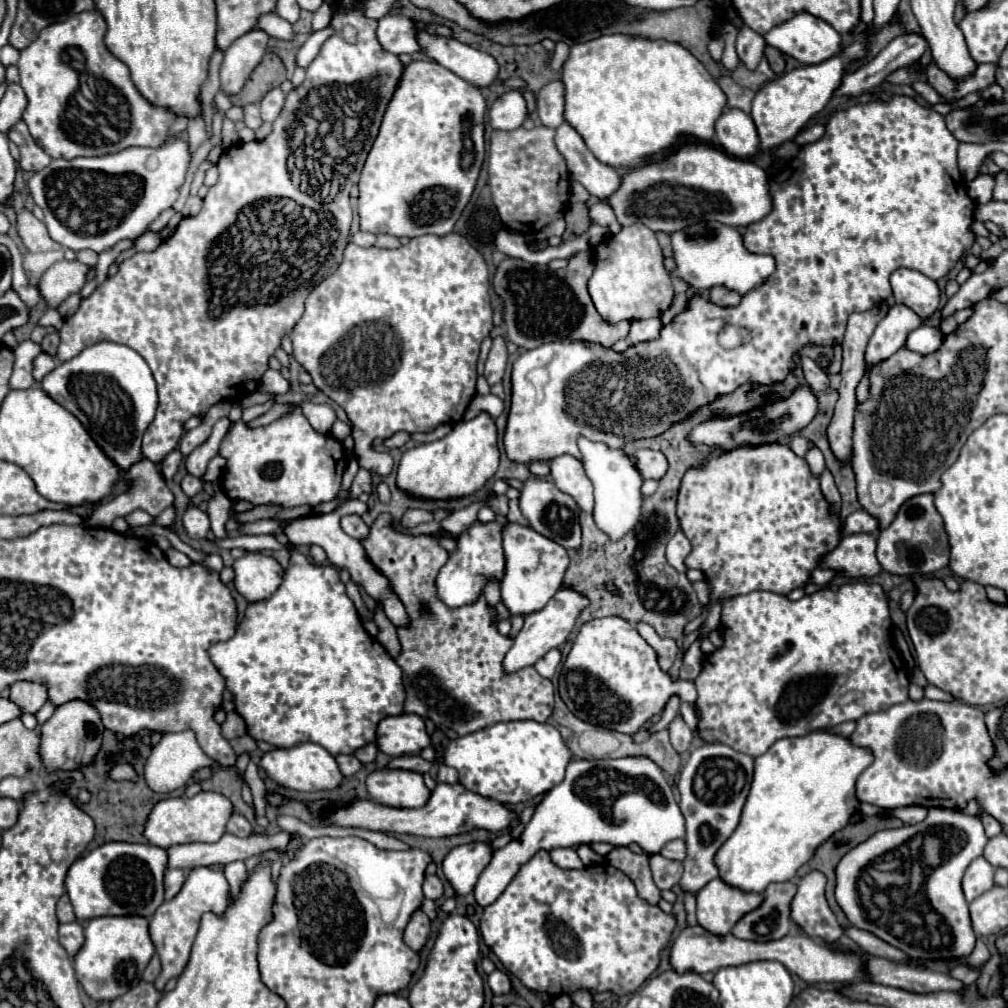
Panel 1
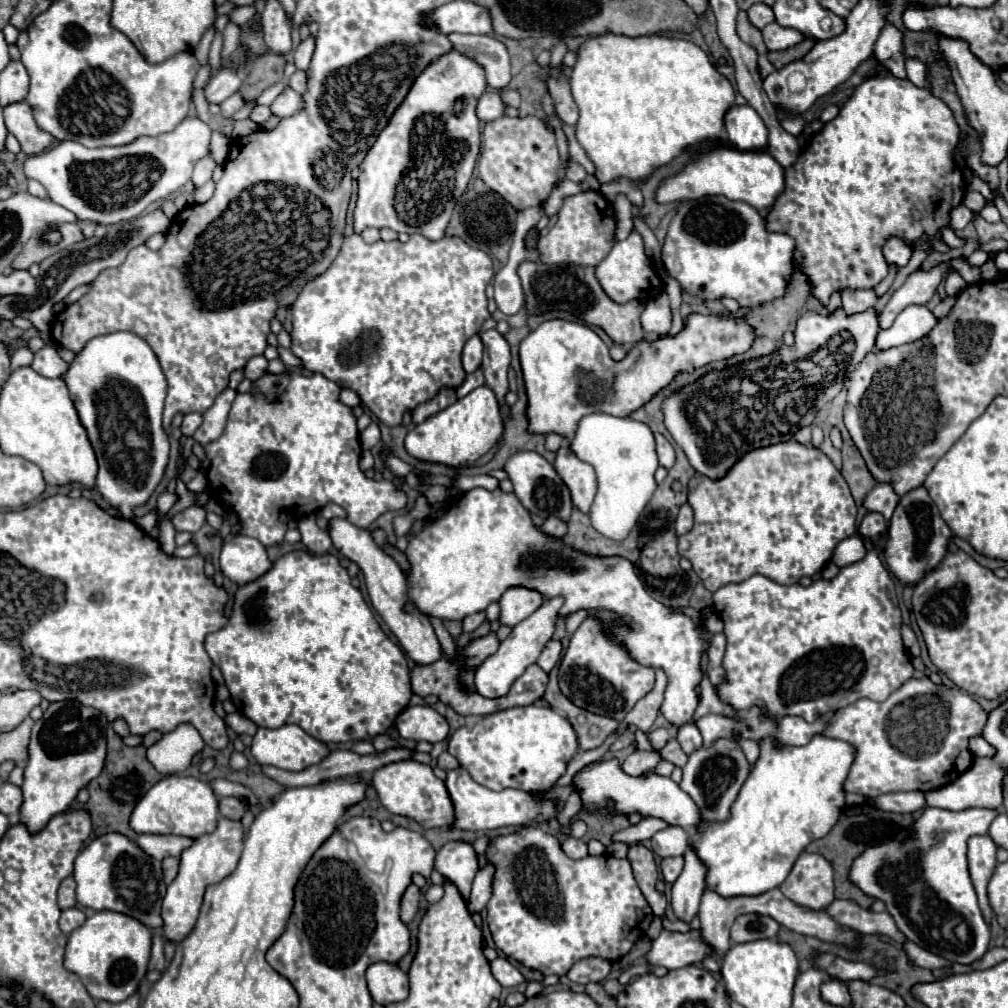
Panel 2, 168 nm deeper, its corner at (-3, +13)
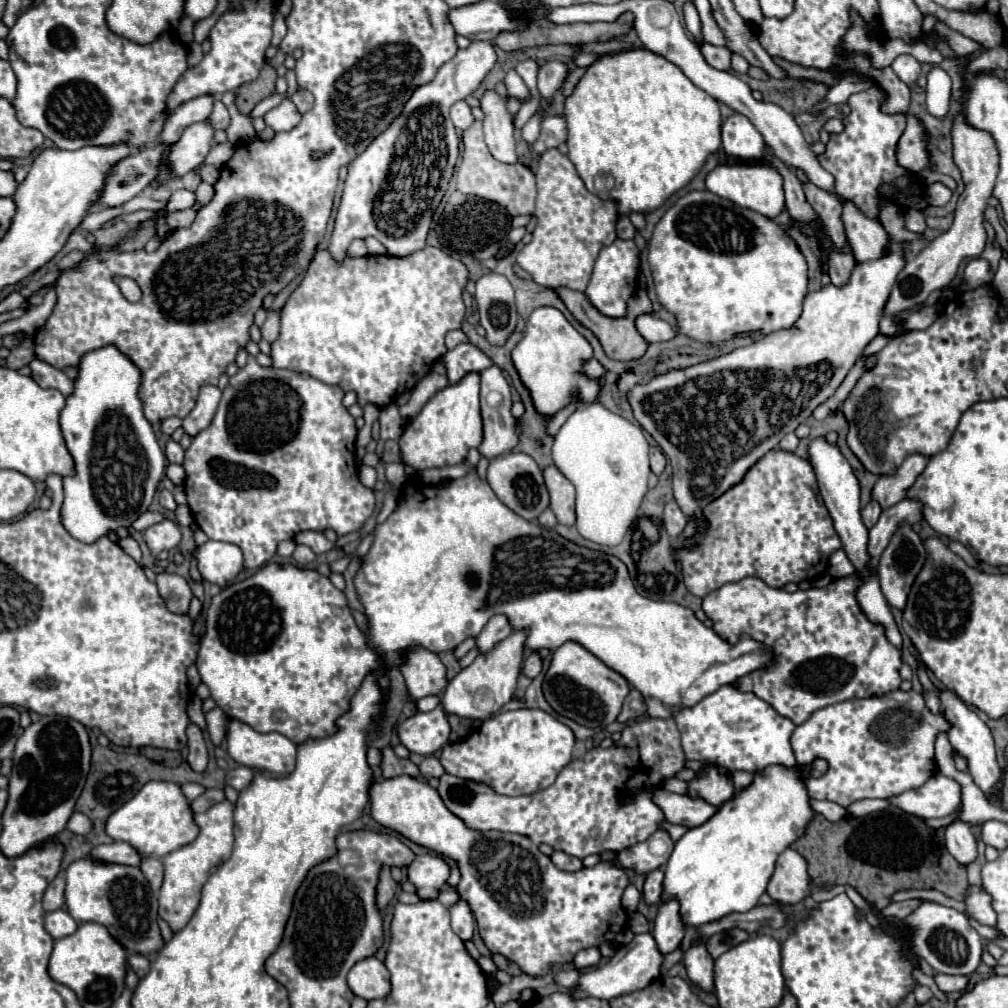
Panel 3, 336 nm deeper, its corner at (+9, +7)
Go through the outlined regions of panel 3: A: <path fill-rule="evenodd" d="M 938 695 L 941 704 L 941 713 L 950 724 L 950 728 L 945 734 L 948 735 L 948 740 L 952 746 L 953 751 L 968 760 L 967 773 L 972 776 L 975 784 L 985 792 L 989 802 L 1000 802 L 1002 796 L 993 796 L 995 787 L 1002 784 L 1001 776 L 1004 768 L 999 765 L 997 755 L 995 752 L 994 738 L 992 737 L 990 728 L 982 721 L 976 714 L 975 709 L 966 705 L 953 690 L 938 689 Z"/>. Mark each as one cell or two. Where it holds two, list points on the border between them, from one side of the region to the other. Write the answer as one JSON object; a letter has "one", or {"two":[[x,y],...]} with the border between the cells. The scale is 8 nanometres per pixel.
{"A":"one"}

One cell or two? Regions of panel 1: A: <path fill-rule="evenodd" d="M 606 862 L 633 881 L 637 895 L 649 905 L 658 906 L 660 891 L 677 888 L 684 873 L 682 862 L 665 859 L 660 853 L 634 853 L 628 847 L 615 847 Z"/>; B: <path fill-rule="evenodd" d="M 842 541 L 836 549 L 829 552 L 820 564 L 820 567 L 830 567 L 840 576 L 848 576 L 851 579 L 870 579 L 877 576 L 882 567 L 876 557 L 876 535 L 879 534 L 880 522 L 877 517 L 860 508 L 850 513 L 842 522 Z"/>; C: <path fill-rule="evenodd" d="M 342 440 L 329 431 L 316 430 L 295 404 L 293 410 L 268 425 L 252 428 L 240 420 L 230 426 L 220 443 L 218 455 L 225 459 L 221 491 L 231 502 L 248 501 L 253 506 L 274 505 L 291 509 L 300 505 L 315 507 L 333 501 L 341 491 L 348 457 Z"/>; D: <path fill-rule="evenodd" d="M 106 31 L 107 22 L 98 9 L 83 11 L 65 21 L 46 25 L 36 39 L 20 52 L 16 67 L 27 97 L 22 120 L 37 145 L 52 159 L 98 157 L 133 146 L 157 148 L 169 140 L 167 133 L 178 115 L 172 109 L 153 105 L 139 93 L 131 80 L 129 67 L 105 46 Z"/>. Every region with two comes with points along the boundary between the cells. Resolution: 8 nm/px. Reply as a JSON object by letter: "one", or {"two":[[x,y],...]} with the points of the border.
{"A":{"two":[[649,855],[651,878],[660,890]]},"B":{"two":[[842,536],[856,532],[871,532],[875,536]]},"C":"one","D":"one"}

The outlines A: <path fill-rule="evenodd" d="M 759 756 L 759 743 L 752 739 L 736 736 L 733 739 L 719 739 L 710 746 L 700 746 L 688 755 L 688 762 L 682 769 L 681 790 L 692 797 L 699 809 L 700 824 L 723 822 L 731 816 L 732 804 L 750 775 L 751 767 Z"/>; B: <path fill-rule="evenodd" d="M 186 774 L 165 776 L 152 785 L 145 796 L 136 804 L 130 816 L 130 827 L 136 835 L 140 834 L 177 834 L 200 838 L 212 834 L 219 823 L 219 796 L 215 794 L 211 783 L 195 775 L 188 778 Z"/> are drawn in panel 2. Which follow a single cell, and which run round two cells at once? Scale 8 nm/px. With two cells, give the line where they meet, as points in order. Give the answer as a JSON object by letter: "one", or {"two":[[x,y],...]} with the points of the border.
{"A":{"two":[[736,740],[736,744],[751,766]]},"B":"one"}

